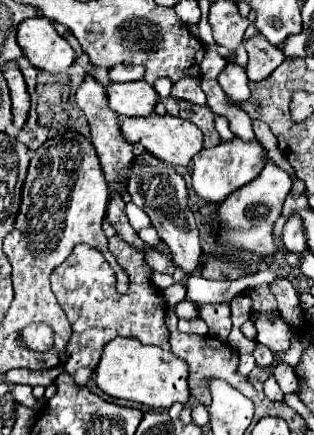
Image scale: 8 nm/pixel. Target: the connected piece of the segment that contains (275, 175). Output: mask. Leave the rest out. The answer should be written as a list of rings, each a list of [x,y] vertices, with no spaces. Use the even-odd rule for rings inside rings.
[[[266,161],[262,173],[240,187],[238,191],[230,193],[224,203],[218,207],[218,235],[224,253],[232,253],[228,247],[240,247],[248,251],[256,251],[260,255],[276,253],[276,245],[272,243],[272,225],[282,215],[282,205],[292,187],[292,181],[286,171],[278,169],[274,163]]]

